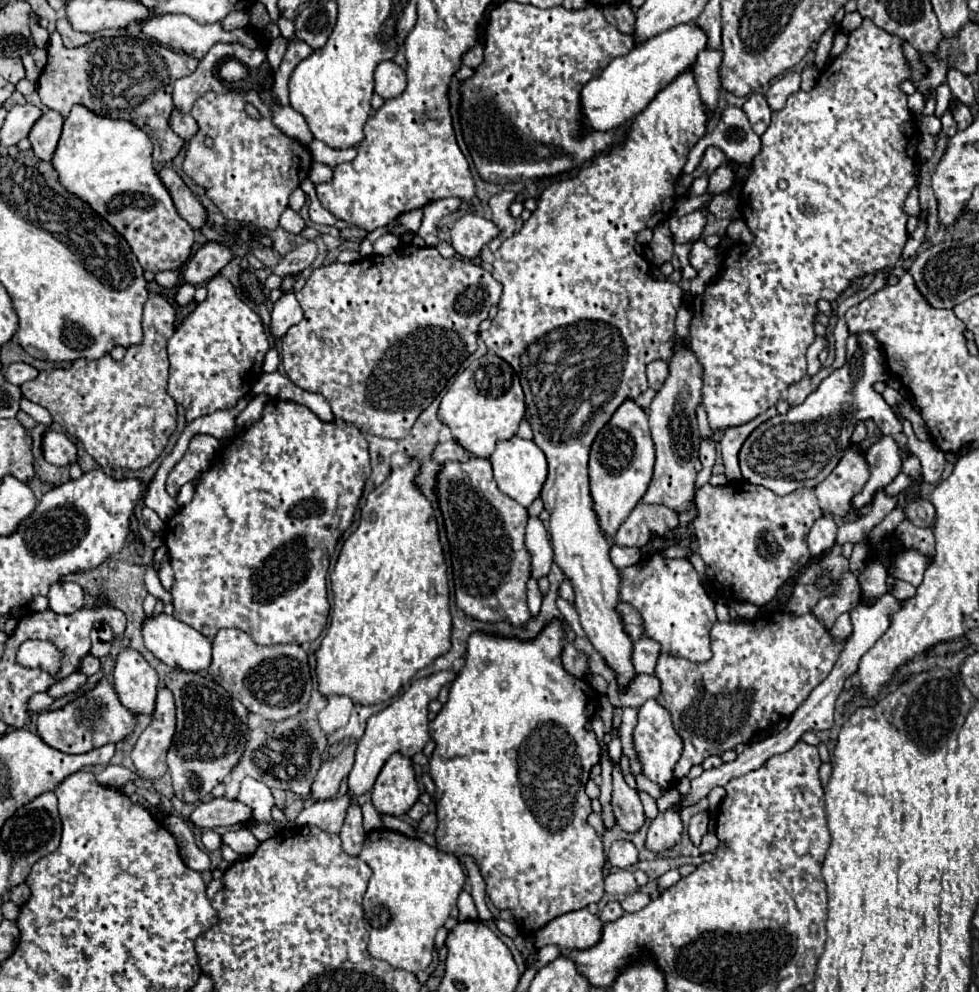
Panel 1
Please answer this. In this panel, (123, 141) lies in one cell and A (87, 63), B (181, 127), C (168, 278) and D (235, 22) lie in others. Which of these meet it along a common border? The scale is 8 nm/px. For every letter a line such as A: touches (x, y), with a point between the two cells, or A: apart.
A: touches (117, 119)
B: apart
C: touches (168, 270)
D: apart

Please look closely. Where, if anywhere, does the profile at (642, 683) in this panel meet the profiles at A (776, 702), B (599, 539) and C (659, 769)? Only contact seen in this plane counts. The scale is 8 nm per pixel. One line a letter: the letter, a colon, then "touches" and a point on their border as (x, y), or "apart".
A: touches (659, 684)
B: touches (629, 684)
C: touches (646, 700)

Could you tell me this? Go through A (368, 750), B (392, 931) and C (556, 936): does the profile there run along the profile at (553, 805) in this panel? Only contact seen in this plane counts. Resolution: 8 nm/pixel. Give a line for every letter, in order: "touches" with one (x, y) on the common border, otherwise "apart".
A: touches (428, 731)
B: touches (446, 852)
C: touches (556, 916)

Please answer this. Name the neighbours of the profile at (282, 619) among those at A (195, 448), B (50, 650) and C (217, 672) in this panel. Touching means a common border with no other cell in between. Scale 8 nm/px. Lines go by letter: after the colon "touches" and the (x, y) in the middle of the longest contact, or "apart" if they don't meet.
A: touches (211, 464)
B: apart
C: touches (252, 638)

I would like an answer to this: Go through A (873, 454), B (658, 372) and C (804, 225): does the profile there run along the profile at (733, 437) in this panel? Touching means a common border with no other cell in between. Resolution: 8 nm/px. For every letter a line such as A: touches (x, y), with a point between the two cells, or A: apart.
A: apart
B: apart
C: touches (750, 419)

